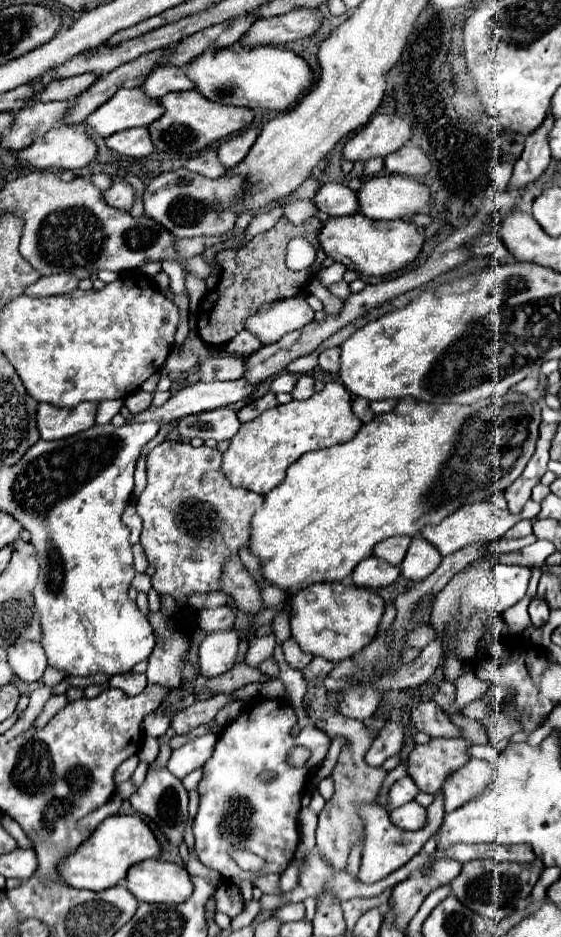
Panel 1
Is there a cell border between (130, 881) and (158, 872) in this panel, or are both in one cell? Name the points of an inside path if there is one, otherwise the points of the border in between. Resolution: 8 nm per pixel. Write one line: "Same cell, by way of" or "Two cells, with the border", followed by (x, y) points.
Same cell, by way of (144, 876)

